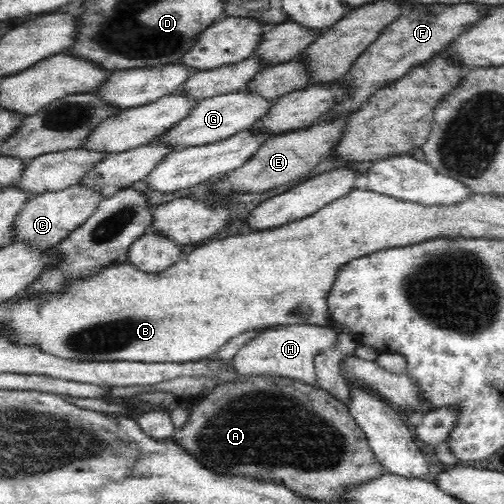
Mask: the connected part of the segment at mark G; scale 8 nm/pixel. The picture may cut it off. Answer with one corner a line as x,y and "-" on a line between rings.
249,91
230,92
200,99
184,120
179,120
178,124
174,124
170,130
152,141
176,150
218,142
237,132
250,129
254,122
266,116
265,112
273,102
274,99
268,100
262,99
261,96
250,95

